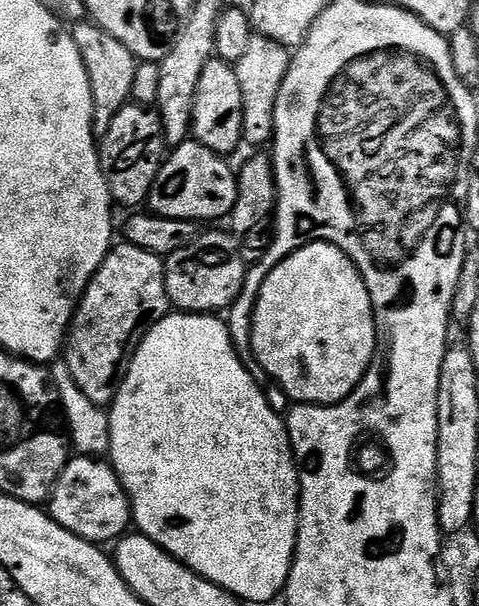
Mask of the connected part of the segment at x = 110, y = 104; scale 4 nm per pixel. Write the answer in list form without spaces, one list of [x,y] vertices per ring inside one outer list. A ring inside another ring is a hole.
[[[93,21],[77,23],[72,33],[76,40],[76,48],[80,48],[80,56],[88,72],[94,105],[94,136],[100,140],[112,128],[116,112],[120,112],[131,101],[132,80],[136,80],[140,62],[127,46],[116,40],[116,36],[112,36],[104,27]]]

